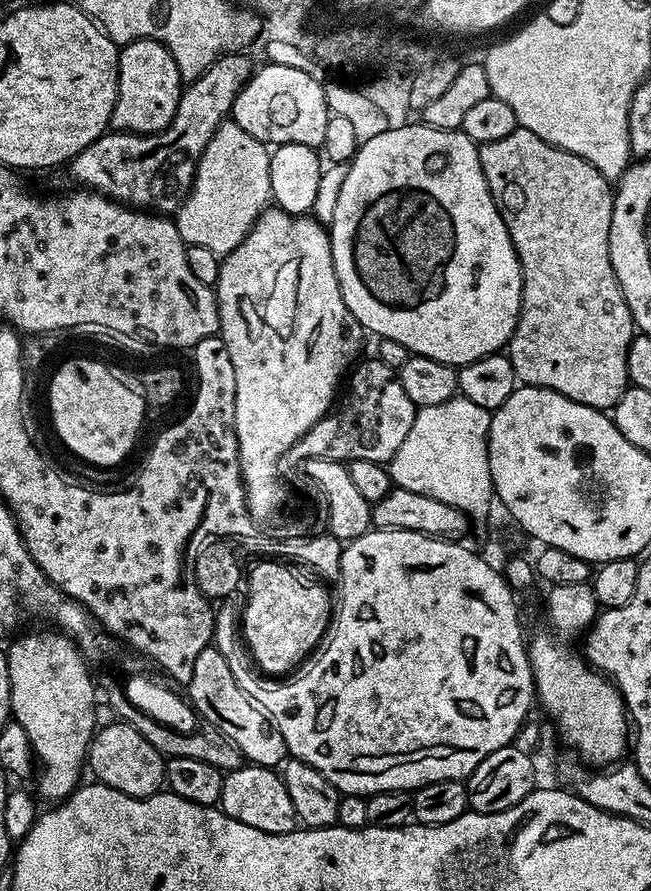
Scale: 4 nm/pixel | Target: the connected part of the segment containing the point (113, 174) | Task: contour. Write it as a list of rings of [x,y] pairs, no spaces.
[[[225,54],[215,60],[197,80],[191,81],[183,89],[180,104],[176,107],[176,116],[161,132],[121,132],[109,130],[99,136],[86,150],[82,150],[70,162],[72,176],[77,185],[102,196],[111,196],[121,204],[141,210],[151,210],[156,214],[175,214],[184,203],[188,192],[192,188],[192,179],[196,176],[196,164],[200,155],[206,150],[210,138],[215,134],[217,126],[231,113],[232,103],[241,88],[248,83],[250,67],[248,60],[242,54]]]

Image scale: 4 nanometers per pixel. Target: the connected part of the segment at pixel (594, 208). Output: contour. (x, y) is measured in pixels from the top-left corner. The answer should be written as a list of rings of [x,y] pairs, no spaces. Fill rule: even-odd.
[[[516,127],[506,138],[498,142],[479,145],[480,165],[484,171],[484,177],[488,183],[490,194],[494,198],[504,225],[516,248],[520,259],[520,273],[524,276],[524,289],[520,295],[520,317],[516,323],[516,329],[506,345],[506,355],[514,366],[514,374],[521,385],[533,388],[549,388],[566,398],[576,402],[582,402],[591,408],[611,410],[616,406],[616,400],[621,392],[629,387],[628,367],[624,361],[628,351],[628,345],[632,343],[634,325],[632,315],[624,301],[624,295],[620,289],[618,278],[614,274],[614,266],[610,262],[610,226],[612,225],[612,201],[614,199],[613,185],[590,162],[570,154],[566,150],[556,148],[553,144],[547,144],[538,134],[530,134],[530,130]]]

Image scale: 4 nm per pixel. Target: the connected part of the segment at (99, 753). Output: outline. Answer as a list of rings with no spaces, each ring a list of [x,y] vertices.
[[[117,722],[99,729],[93,735],[91,744],[88,745],[86,757],[87,767],[92,767],[92,772],[97,781],[114,790],[122,790],[122,794],[131,796],[153,796],[154,793],[161,791],[165,783],[164,765],[165,757],[160,755],[134,726]]]

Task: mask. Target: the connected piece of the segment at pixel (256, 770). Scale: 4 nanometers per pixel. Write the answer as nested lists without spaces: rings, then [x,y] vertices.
[[[251,762],[225,775],[218,807],[230,818],[246,826],[254,826],[254,830],[270,834],[286,834],[295,832],[298,828],[294,802],[290,802],[290,794],[286,794],[283,775],[279,771],[262,768]]]

